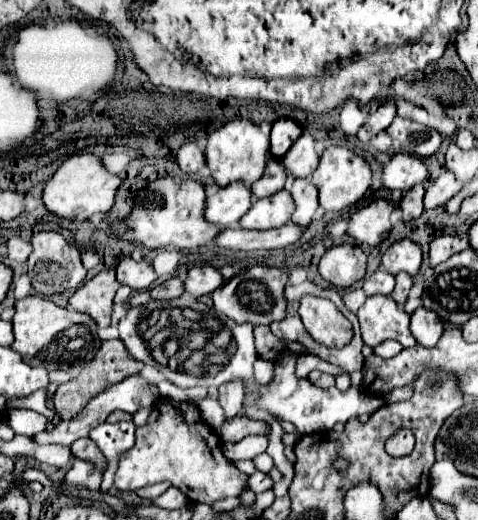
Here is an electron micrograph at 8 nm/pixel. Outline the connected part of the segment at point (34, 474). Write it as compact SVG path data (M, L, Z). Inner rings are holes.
M30 468L23 472L21 479L25 482L39 481L44 487L52 487L53 482L38 469Z

